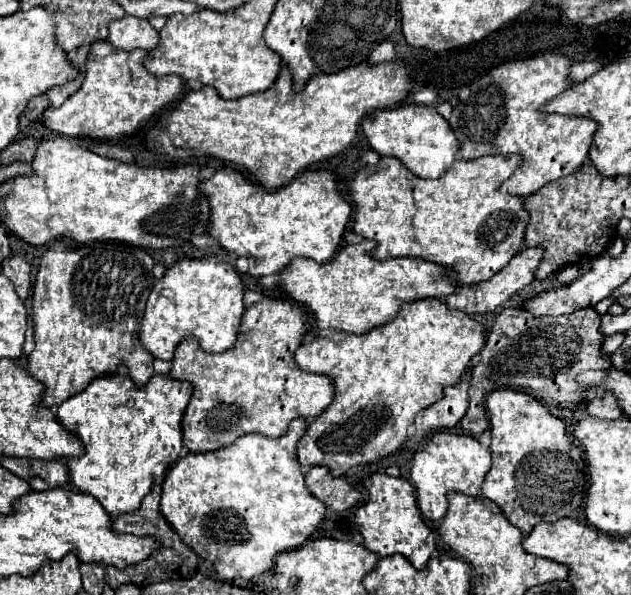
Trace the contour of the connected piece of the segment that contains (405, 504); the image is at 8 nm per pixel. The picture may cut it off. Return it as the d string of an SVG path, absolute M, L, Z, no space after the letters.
M372 474L364 480L364 486L368 488L370 496L360 508L356 508L356 524L364 536L364 546L368 546L380 558L388 554L402 554L418 570L424 570L430 554L436 548L436 532L424 522L418 510L414 486L404 478L392 478L388 474Z

